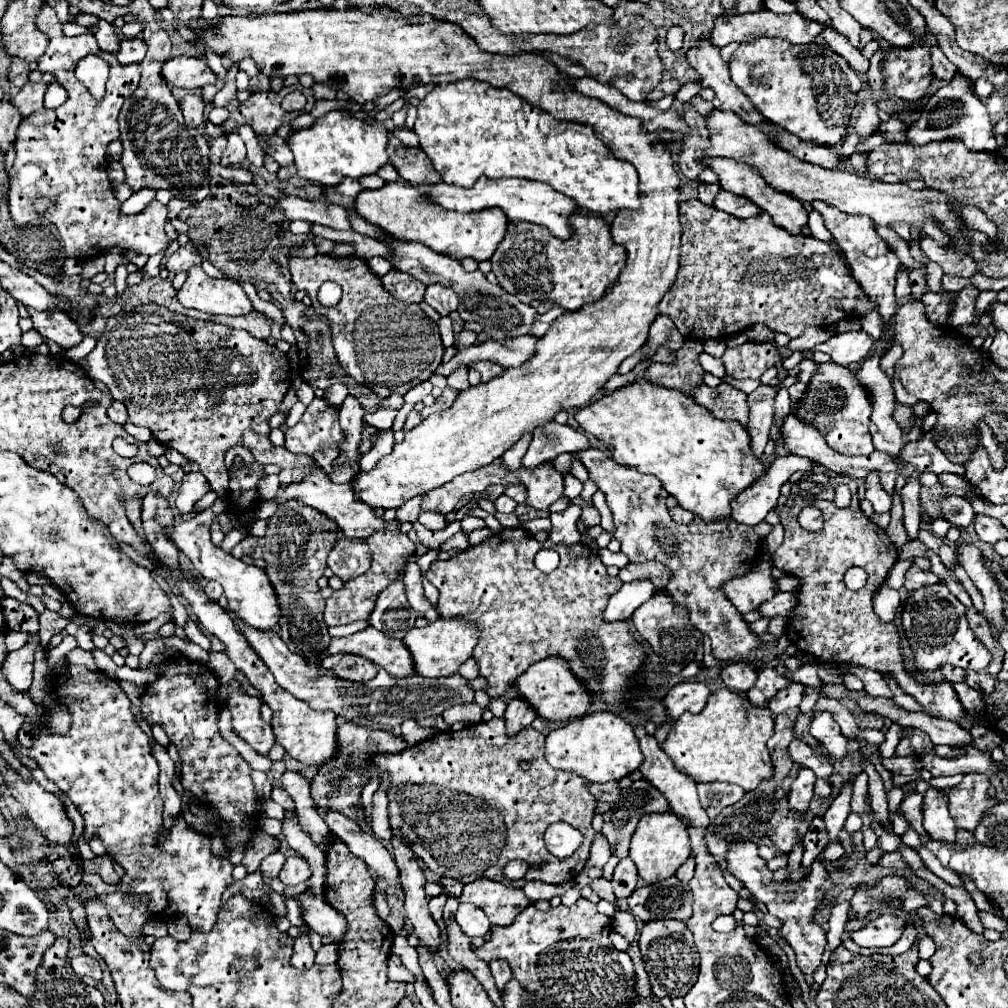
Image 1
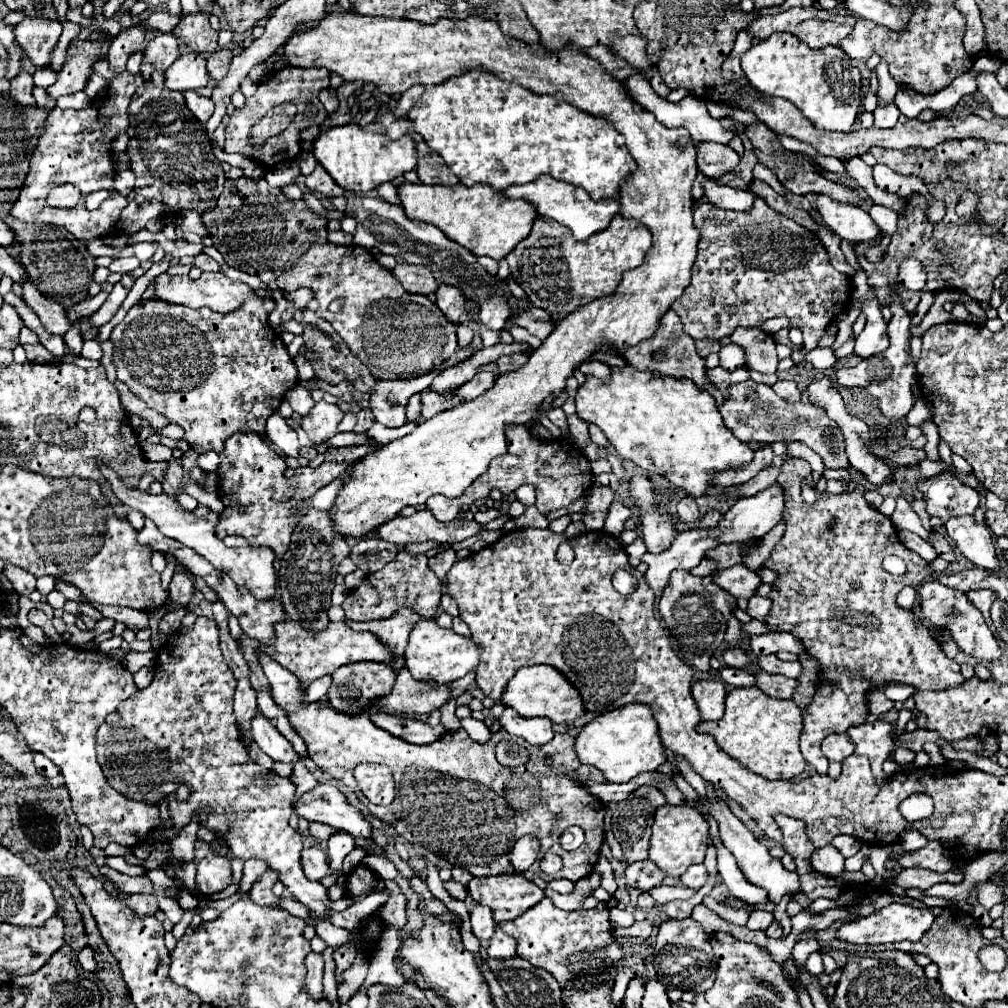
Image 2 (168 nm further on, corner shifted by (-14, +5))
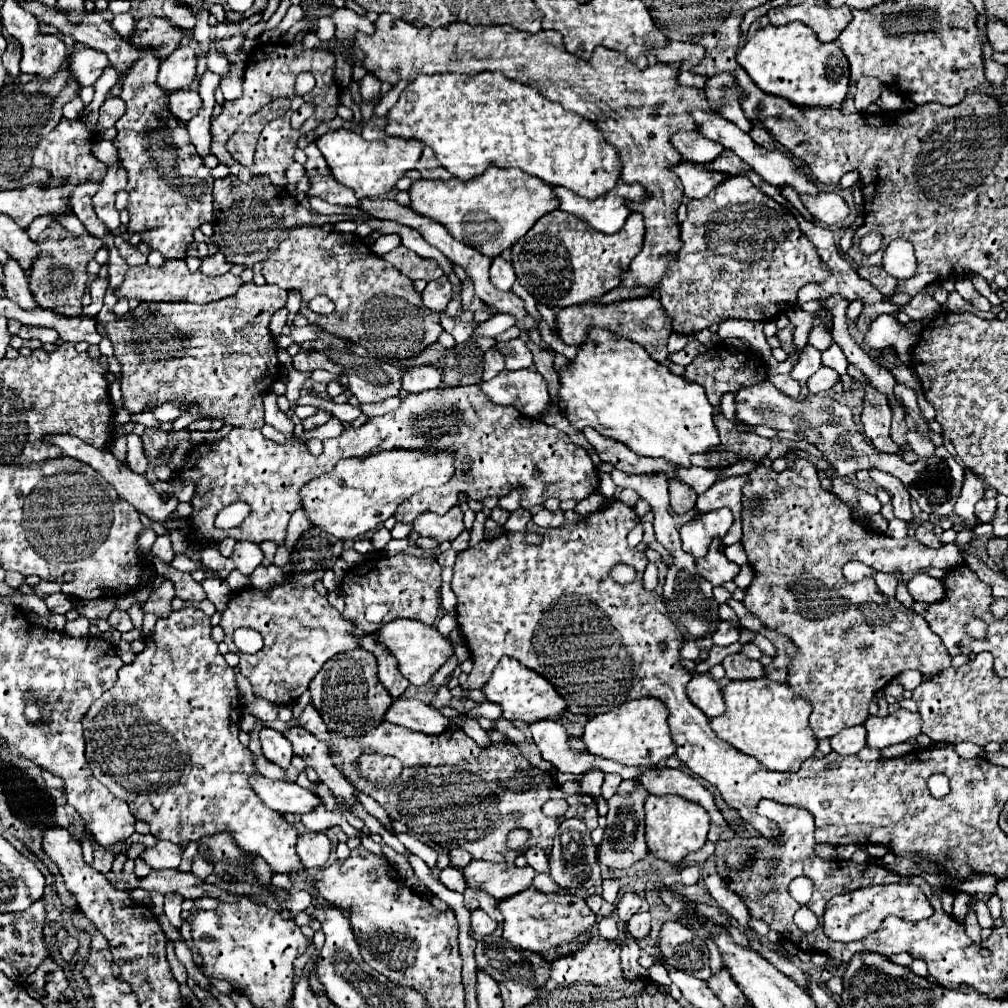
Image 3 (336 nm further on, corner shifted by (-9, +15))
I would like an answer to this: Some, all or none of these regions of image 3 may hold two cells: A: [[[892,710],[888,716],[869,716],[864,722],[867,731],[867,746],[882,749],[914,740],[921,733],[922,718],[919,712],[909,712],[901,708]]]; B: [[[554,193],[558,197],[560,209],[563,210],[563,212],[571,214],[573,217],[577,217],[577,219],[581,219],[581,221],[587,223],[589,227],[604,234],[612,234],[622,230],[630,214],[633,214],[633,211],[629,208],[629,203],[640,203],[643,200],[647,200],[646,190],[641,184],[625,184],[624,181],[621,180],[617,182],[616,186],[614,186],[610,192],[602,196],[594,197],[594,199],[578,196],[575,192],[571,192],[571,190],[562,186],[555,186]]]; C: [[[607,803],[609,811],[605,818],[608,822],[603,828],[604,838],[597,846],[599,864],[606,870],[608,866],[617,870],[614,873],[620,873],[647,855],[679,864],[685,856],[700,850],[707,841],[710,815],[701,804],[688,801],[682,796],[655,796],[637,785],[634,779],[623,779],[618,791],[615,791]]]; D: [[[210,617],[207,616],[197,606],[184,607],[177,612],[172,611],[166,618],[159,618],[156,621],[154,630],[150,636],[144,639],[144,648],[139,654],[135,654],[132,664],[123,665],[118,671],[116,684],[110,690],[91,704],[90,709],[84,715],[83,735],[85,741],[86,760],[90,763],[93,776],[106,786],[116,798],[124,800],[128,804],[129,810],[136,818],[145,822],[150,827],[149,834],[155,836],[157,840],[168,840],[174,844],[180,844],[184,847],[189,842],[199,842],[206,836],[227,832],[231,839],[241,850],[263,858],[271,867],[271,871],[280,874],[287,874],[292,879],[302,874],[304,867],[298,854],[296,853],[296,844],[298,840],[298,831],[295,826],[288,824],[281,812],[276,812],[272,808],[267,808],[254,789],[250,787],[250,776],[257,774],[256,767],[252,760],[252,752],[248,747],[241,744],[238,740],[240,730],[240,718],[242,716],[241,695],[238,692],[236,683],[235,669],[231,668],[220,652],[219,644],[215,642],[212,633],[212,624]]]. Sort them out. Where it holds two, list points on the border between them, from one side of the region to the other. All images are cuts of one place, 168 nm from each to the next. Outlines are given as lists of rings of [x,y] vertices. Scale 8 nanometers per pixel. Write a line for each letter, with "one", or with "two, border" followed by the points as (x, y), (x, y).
A: one
B: one
C: two, border (649, 794), (644, 801), (644, 837), (650, 854)
D: one

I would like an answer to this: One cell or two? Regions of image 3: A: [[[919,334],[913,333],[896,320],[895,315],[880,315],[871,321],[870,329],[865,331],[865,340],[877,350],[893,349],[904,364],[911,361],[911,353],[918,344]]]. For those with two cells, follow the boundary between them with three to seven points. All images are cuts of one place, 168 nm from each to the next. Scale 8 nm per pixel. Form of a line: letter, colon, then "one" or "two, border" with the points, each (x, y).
A: one

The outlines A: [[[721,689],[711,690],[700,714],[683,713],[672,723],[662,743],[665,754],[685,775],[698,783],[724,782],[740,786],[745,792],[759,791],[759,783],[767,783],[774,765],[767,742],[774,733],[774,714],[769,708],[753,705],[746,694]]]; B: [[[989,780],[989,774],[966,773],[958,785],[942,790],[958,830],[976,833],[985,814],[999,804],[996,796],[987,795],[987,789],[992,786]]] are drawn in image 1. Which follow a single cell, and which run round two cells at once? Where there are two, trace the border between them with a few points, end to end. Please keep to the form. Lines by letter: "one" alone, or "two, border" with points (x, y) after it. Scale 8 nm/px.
A: one
B: one

